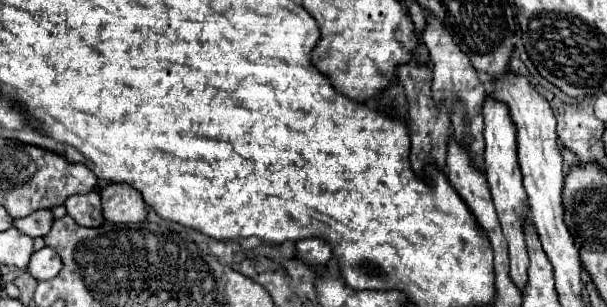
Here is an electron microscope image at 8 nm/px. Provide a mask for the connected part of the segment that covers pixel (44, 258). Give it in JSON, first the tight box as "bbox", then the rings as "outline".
{"bbox":[28,247,62,281],"outline":[[[44,247],[40,251],[36,251],[30,259],[30,267],[28,267],[28,273],[38,279],[38,281],[44,281],[44,279],[52,279],[54,275],[58,275],[62,269],[62,259],[60,255],[52,249],[52,247]]]}

